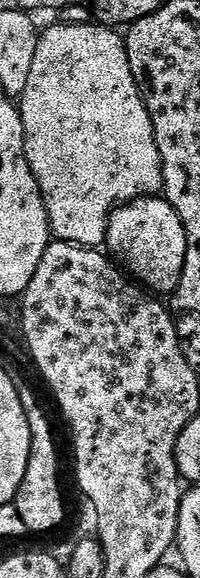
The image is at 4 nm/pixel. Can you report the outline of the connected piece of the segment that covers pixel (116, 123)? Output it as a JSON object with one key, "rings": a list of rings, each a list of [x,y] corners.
{"rings":[[[90,21],[83,25],[67,25],[59,22],[56,27],[42,30],[35,49],[35,61],[31,65],[31,78],[28,79],[27,89],[19,100],[19,110],[25,130],[25,156],[33,178],[37,180],[41,196],[45,198],[45,208],[49,214],[49,230],[54,240],[62,243],[74,243],[80,247],[100,248],[107,237],[109,214],[116,207],[122,207],[124,203],[130,203],[136,199],[156,196],[162,190],[163,169],[161,168],[159,149],[155,145],[151,117],[145,108],[141,90],[138,89],[135,77],[131,73],[131,61],[127,61],[124,38],[114,28]]]}

